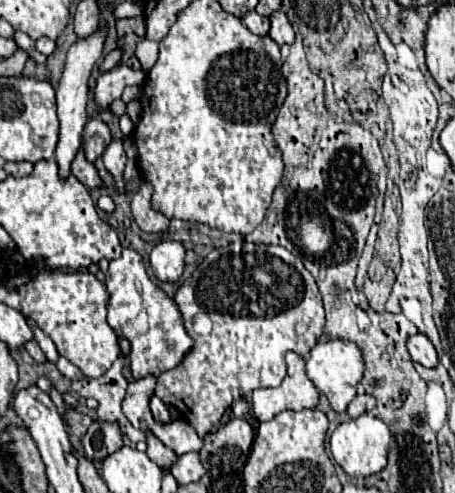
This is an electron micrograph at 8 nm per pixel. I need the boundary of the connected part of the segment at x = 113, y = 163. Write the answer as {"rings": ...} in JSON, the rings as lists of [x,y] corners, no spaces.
{"rings":[[[111,139],[111,143],[107,145],[107,149],[103,151],[103,163],[105,167],[109,169],[109,173],[115,177],[115,183],[117,183],[117,189],[123,193],[125,189],[125,181],[123,181],[123,167],[127,163],[127,157],[125,157],[125,151],[123,151],[123,141],[121,139]]]}

